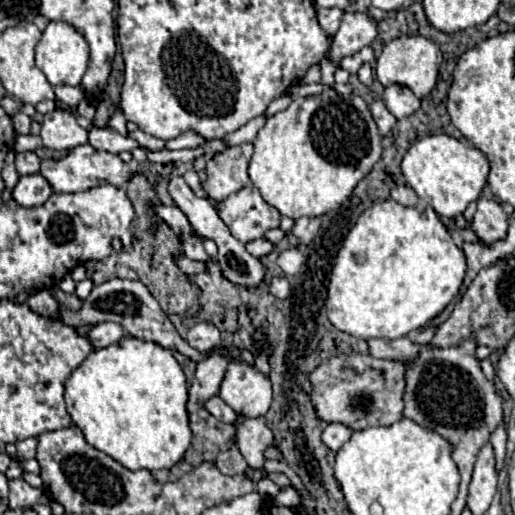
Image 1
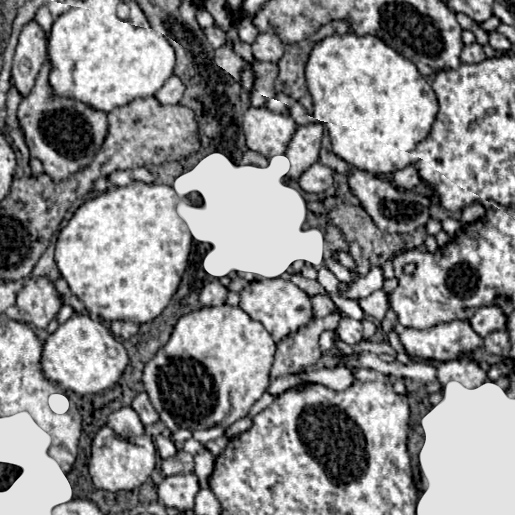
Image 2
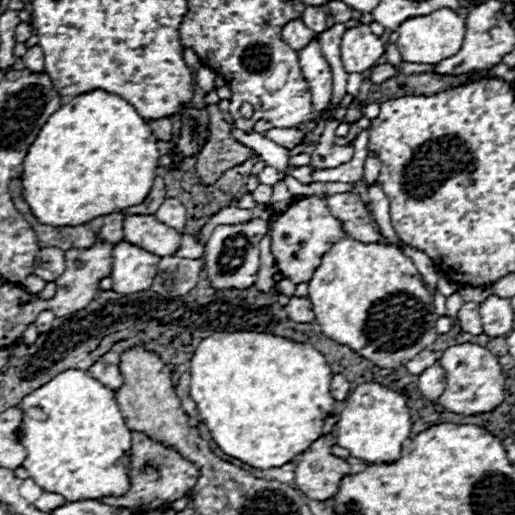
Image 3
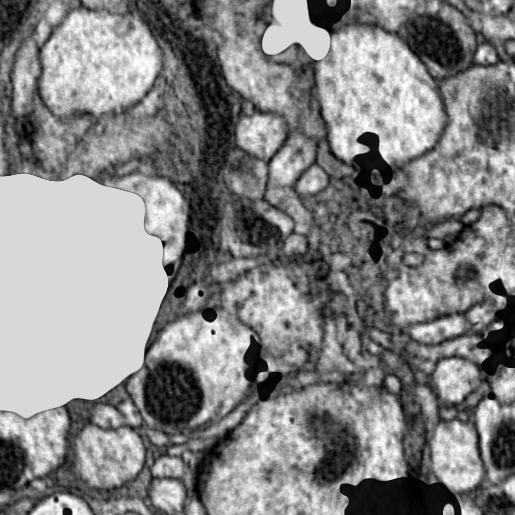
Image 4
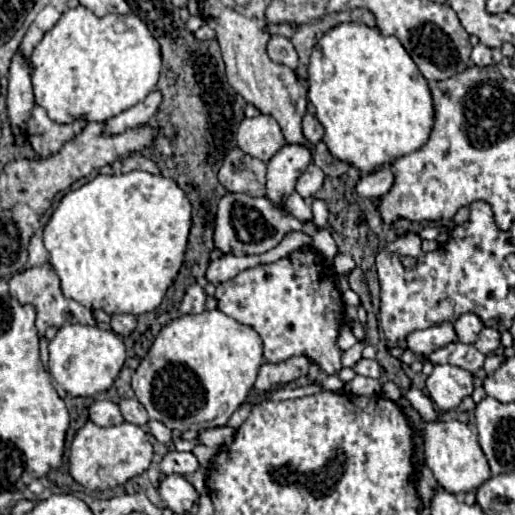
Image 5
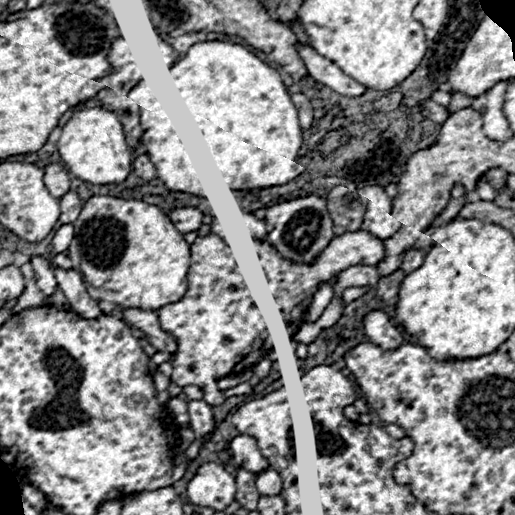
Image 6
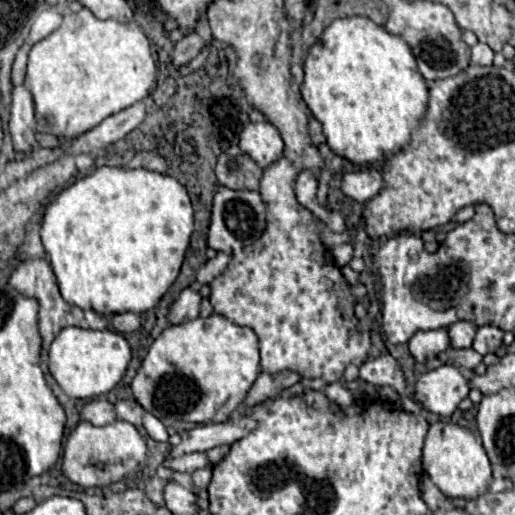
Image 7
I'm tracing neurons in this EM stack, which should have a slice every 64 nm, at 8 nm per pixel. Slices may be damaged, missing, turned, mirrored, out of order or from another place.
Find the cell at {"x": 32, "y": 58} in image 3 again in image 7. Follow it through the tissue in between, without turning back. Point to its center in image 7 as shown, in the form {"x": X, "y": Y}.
{"x": 481, "y": 53}

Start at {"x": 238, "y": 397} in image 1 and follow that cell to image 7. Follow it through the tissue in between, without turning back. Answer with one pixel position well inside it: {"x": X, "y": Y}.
{"x": 263, "y": 143}

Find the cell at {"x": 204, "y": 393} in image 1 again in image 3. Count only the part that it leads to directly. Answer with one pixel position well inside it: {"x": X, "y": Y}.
{"x": 145, "y": 230}

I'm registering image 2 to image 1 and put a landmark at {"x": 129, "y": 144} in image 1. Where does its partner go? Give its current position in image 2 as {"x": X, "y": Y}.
{"x": 398, "y": 368}

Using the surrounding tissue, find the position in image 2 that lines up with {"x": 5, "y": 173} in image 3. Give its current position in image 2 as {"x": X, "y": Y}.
{"x": 362, "y": 13}

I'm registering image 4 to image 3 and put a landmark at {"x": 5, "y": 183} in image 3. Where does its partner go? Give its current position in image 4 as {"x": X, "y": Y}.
{"x": 366, "y": 13}

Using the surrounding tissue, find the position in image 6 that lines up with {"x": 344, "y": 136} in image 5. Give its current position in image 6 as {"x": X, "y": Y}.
{"x": 418, "y": 290}

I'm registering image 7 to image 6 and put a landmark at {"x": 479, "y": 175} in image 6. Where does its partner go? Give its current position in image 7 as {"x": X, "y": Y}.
{"x": 274, "y": 24}

